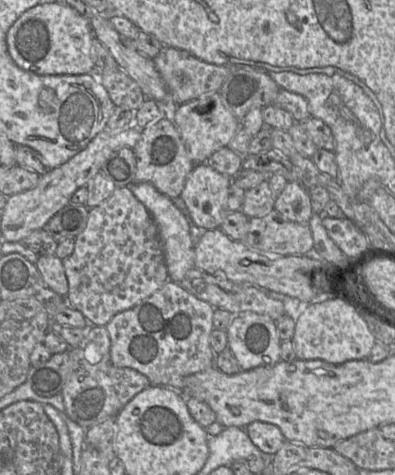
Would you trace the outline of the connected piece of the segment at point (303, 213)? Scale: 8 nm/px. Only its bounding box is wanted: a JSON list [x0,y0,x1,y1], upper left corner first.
[274,181,314,224]

